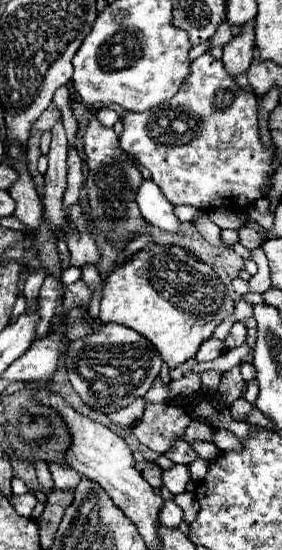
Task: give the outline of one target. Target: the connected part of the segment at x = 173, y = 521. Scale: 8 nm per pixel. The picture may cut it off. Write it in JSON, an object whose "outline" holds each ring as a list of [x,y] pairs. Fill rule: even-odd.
{"outline":[[[170,499],[170,501],[164,503],[164,507],[162,507],[162,511],[160,511],[160,523],[162,523],[164,527],[176,529],[176,527],[180,527],[182,523],[186,523],[186,521],[184,521],[184,511]]]}

